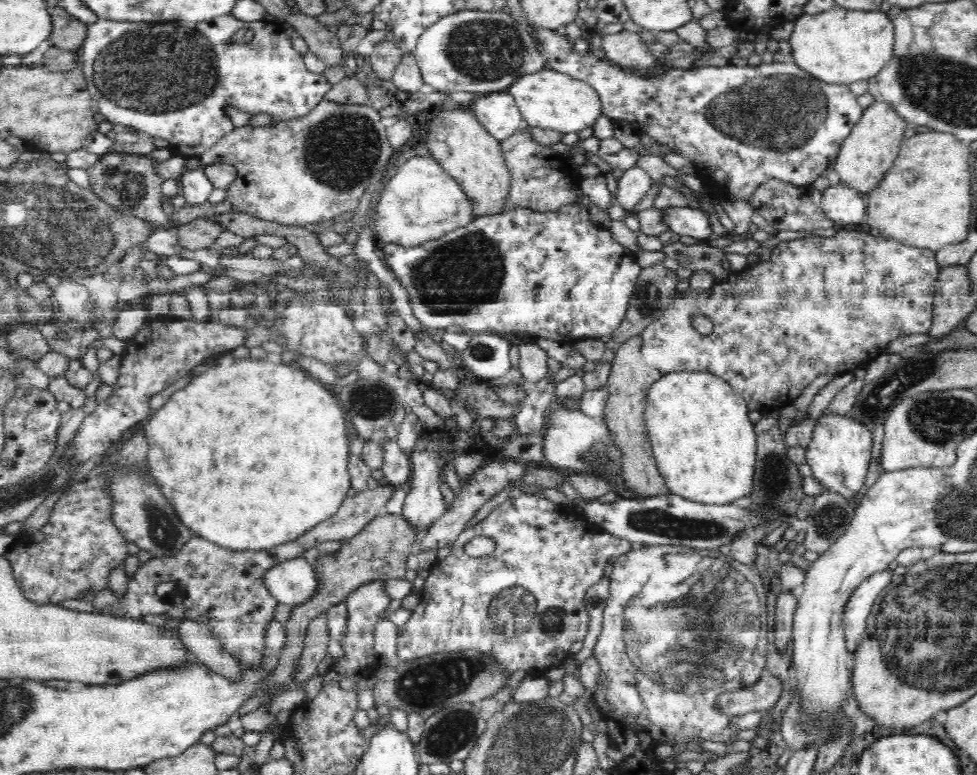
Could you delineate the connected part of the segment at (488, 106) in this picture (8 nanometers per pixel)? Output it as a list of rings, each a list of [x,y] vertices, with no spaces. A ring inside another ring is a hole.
[[[506,90],[476,97],[470,108],[480,124],[499,141],[506,140],[527,124],[515,103],[515,98]]]

